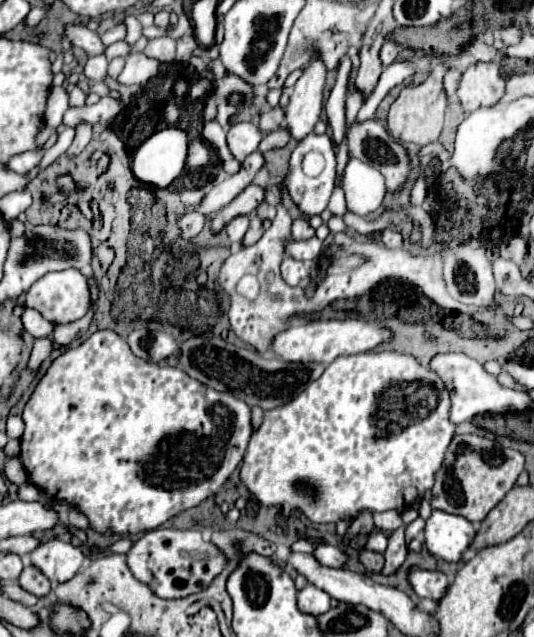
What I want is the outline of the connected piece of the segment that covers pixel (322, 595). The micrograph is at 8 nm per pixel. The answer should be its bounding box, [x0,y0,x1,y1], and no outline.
[297,584,331,616]

